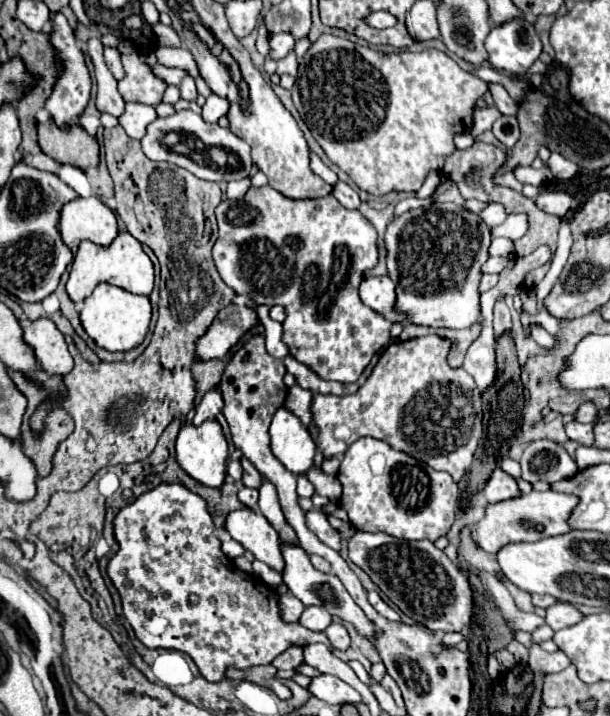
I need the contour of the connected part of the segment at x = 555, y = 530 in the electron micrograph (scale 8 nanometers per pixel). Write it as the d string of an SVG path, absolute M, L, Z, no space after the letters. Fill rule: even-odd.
M532 491L528 495L494 503L486 507L486 517L474 527L472 537L474 541L488 553L498 553L508 543L520 541L540 541L544 537L556 537L570 533L572 527L568 525L568 517L572 509L578 505L578 497L558 493L558 491Z

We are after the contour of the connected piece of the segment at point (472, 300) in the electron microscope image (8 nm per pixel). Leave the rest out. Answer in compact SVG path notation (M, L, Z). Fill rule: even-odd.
M434 203L424 209L412 209L394 217L384 237L388 249L388 275L396 283L396 309L408 315L410 323L428 327L466 329L480 321L480 267L488 261L490 229L468 209L454 203Z

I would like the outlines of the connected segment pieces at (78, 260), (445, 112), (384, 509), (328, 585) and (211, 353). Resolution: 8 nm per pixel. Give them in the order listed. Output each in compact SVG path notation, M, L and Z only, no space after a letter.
M118 233L118 237L108 247L96 245L92 241L82 241L80 249L74 257L74 263L72 263L66 291L74 303L80 303L88 295L92 295L92 291L98 283L110 283L110 285L122 287L130 293L150 295L150 291L154 287L154 265L148 259L148 255L144 253L140 241L136 241L130 233Z
M322 35L316 43L310 45L310 49L306 51L306 55L302 57L302 63L300 63L300 69L298 69L298 79L292 87L292 101L294 101L294 107L296 111L300 113L300 117L304 119L304 123L308 125L308 129L312 131L314 139L318 141L318 145L324 149L326 157L336 163L344 173L348 173L348 177L364 191L372 193L372 195L388 195L390 191L402 191L402 193L416 193L428 171L432 169L442 169L446 157L456 149L454 147L454 133L462 133L462 131L470 131L472 127L472 113L474 113L474 107L476 107L476 101L488 91L488 85L470 75L468 71L460 69L446 53L438 51L438 49L424 49L420 53L410 53L410 51L400 51L400 53L382 53L382 51L374 51L370 47L364 47L364 45L358 45L358 43L352 43L348 39L340 39L340 37L334 37L334 35Z
M362 437L352 443L340 463L338 479L344 487L340 507L358 531L380 531L406 541L436 541L444 537L454 523L460 495L454 479L448 473L420 465L402 451L394 451L384 441Z
M282 545L282 555L284 555L284 561L286 561L286 569L284 569L284 585L304 603L304 605L320 605L320 607L326 607L330 615L334 617L340 617L342 621L348 621L354 625L354 629L358 631L358 635L362 635L364 639L368 639L370 643L378 637L378 631L376 631L376 625L372 625L372 621L368 621L368 617L364 615L364 611L352 601L352 597L348 595L348 591L344 589L344 585L340 583L338 577L332 577L332 575L326 575L326 573L320 573L318 569L314 569L314 565L310 563L306 551L302 547L288 547L288 545Z
M228 305L224 307L208 327L208 333L196 341L196 359L222 359L236 341L256 325L256 311L252 307Z

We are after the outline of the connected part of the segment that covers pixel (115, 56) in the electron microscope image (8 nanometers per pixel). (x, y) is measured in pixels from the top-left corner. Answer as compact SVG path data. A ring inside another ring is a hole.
M104 47L104 59L106 59L106 65L108 69L112 71L112 75L120 81L124 77L124 69L122 69L122 63L120 63L120 53L118 49L114 47Z

